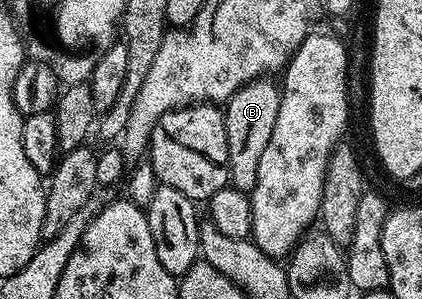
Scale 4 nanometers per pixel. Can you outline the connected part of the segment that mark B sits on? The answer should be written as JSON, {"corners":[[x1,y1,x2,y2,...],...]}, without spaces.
{"corners":[[271,78,250,80,241,90,237,90,225,102,222,109,225,122,225,138,229,142,230,187,250,193,257,182,257,165,261,162,261,153,269,138,273,138,273,125,277,122,277,110,281,106,280,85]]}

